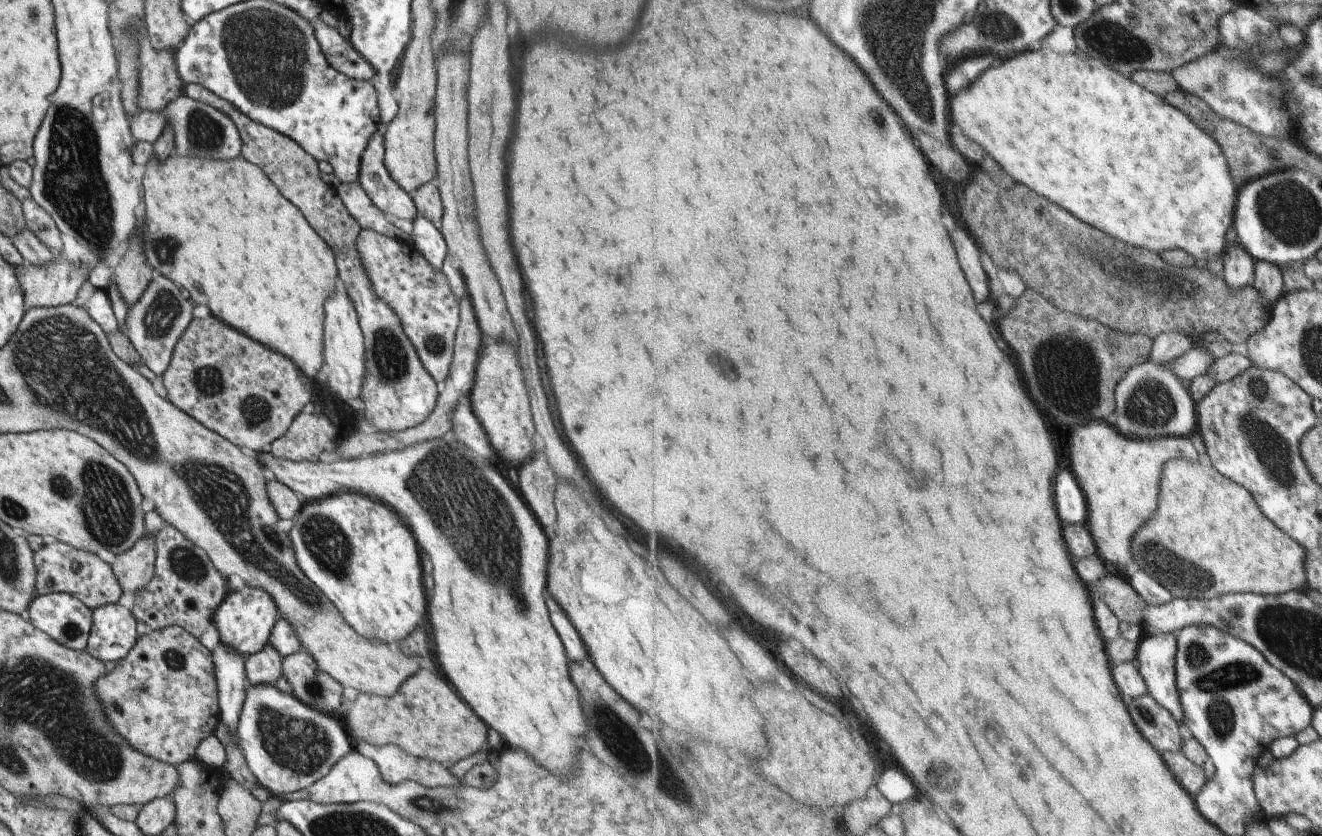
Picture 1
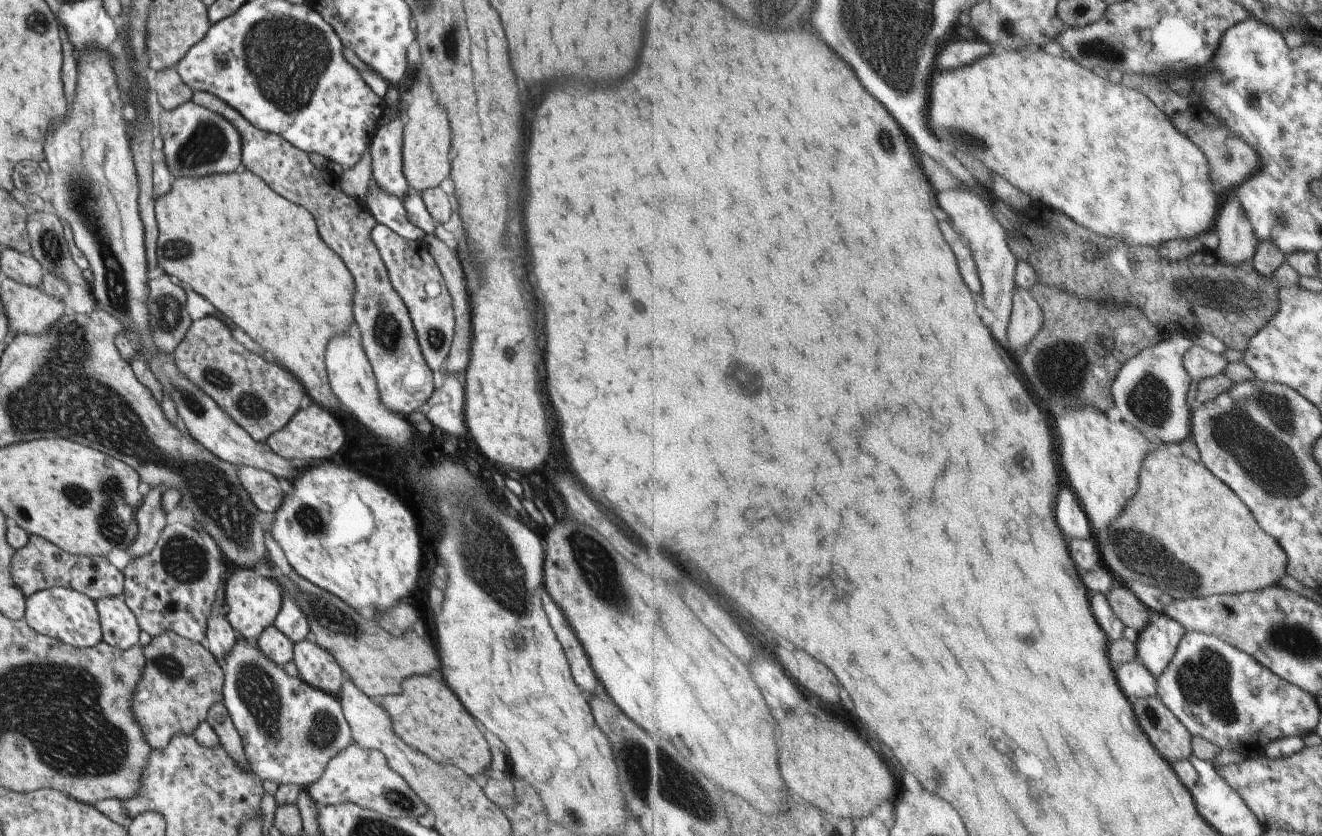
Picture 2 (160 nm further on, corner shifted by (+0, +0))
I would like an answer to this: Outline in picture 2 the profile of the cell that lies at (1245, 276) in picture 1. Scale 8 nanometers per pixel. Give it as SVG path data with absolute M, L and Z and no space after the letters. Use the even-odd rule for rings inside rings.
M1235 191L1223 196L1216 218L1219 247L1214 255L1229 264L1251 262L1260 240Z

